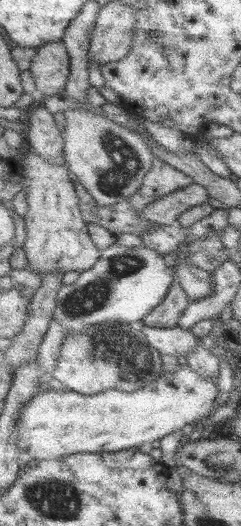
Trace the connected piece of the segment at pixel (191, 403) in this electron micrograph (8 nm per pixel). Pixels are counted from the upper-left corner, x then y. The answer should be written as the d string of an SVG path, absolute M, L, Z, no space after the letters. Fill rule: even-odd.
M181 365L179 373L167 373L159 376L153 383L147 384L136 392L110 389L98 394L84 394L71 389L41 391L26 407L22 409L22 417L18 419L18 444L20 451L27 449L33 459L50 460L64 458L74 453L89 452L121 452L133 447L148 449L153 441L165 439L167 435L185 429L189 423L206 419L214 411L217 399L222 395L220 381L202 376L191 369L191 365Z

